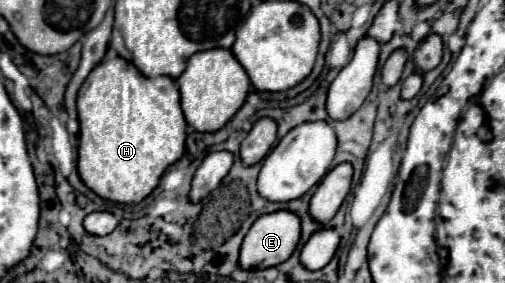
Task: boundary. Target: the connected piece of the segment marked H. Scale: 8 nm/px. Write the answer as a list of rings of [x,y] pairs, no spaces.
[[[123,57],[105,59],[95,65],[77,95],[79,115],[79,175],[99,197],[115,203],[139,203],[159,183],[163,171],[185,153],[185,117],[179,105],[179,89],[167,75],[145,77]]]

